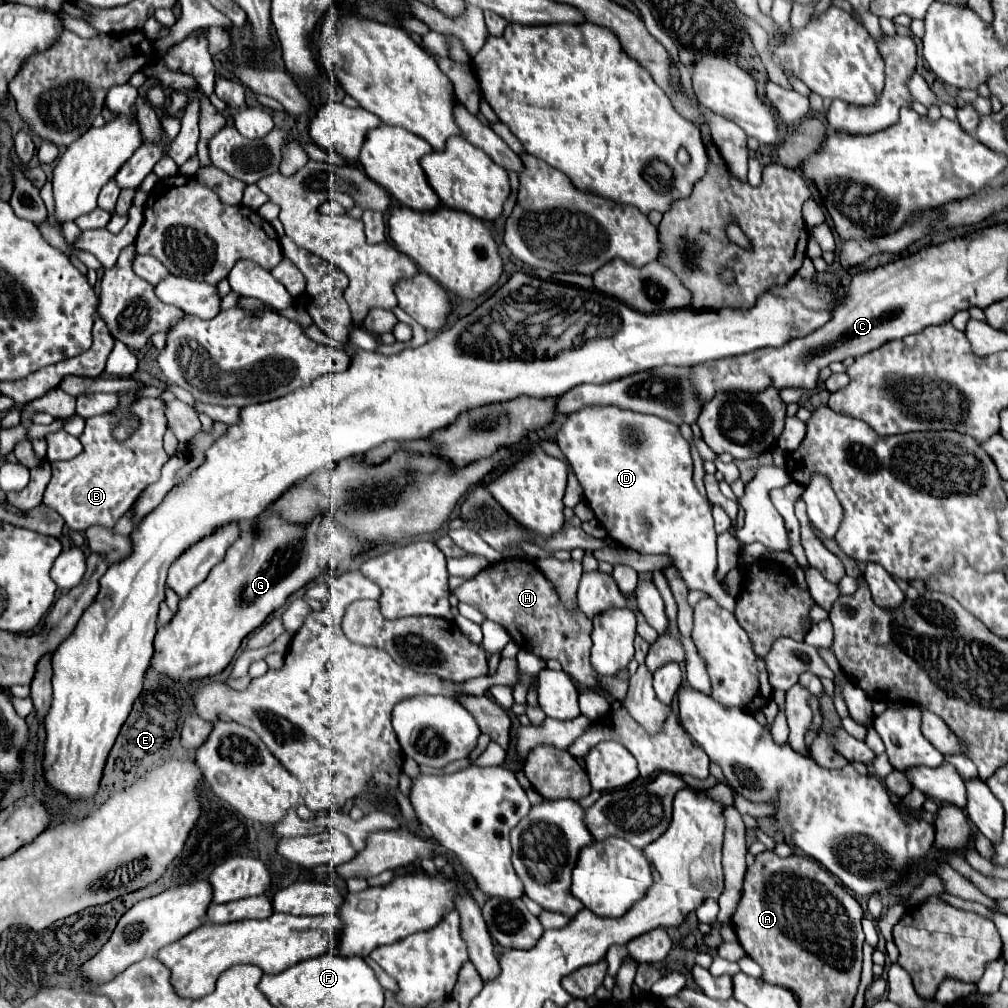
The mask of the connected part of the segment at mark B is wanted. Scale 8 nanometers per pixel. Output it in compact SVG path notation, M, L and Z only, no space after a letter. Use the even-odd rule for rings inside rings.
M148 397L136 401L132 409L140 415L140 427L130 439L120 443L112 437L112 427L116 425L114 413L90 417L80 435L84 451L74 459L52 463L52 479L44 491L44 505L58 511L72 531L84 533L90 525L114 527L136 497L160 479L160 471L168 461L162 447L162 437L166 433L166 401Z

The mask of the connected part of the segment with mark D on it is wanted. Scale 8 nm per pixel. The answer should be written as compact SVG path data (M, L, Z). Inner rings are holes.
M584 407L582 411L568 415L568 421L558 431L558 447L574 467L584 489L584 499L592 507L598 521L606 527L608 537L638 553L664 553L674 557L674 565L690 589L702 589L710 593L718 605L734 613L736 599L726 595L720 583L714 579L716 531L712 505L694 487L690 447L674 423L618 407Z

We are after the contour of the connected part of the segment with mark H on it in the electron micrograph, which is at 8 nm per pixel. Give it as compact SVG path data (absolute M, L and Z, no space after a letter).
M516 557L490 563L482 569L482 573L464 581L452 593L462 603L476 607L486 619L502 625L516 645L520 635L520 649L526 649L544 661L560 661L562 669L582 687L606 693L596 673L590 671L590 619L582 617L582 609L578 609L578 605L568 609L554 583L534 563Z

